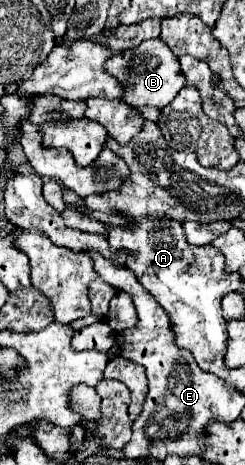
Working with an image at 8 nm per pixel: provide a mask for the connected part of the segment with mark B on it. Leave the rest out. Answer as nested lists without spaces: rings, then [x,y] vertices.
[[[160,38],[144,40],[144,44],[136,48],[122,50],[120,54],[112,56],[112,60],[108,60],[106,68],[108,72],[112,72],[112,76],[116,76],[116,80],[120,80],[120,84],[128,84],[128,92],[124,92],[124,102],[134,108],[142,108],[142,106],[164,108],[186,86],[178,58]]]

